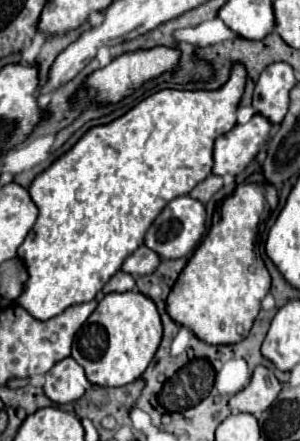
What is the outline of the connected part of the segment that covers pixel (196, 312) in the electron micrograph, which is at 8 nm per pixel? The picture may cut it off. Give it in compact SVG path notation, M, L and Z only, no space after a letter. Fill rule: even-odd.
M260 174L250 176L244 184L246 186L238 186L224 200L206 238L200 242L200 246L188 260L188 266L182 270L180 278L176 280L168 300L166 300L166 310L168 310L170 318L180 326L190 328L194 332L194 336L198 336L206 344L236 344L236 342L244 340L254 324L254 318L260 312L262 298L270 290L270 274L264 268L264 262L260 260L260 256L256 254L254 238L256 238L258 224L264 218L268 218L272 214L272 210L278 206L278 196L276 196L274 186L266 186L266 182L262 182Z

